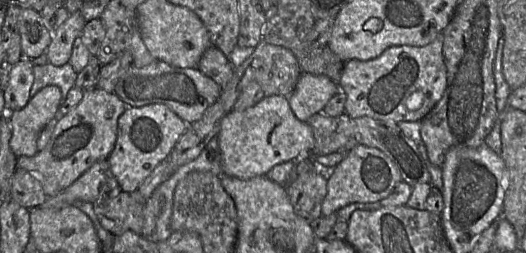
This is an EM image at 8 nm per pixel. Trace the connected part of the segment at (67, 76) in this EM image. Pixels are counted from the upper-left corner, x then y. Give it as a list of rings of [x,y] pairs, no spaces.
[[[51,63],[33,66],[34,83],[30,90],[33,97],[42,88],[55,85],[61,90],[61,104],[65,101],[69,90],[75,86],[77,74],[71,63],[62,66],[55,66]]]

